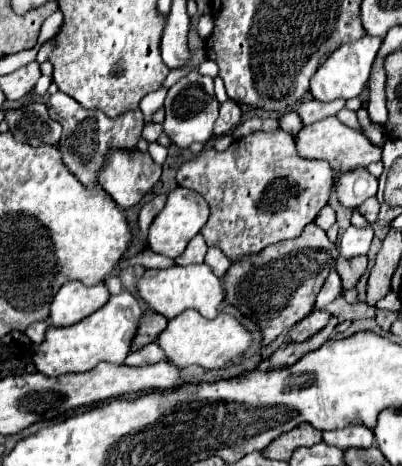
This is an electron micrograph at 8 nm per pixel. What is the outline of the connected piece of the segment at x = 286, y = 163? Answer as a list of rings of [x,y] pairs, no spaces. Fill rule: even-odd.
[[[279,128],[279,130],[273,130],[273,132],[255,132],[255,134],[249,134],[249,136],[241,138],[241,140],[235,140],[225,152],[217,152],[215,148],[205,148],[197,158],[185,162],[185,164],[179,168],[179,172],[177,172],[177,182],[179,182],[179,186],[191,188],[191,190],[203,194],[203,196],[207,198],[207,202],[209,202],[211,216],[209,216],[207,226],[203,226],[203,230],[201,230],[201,234],[203,234],[207,246],[219,246],[233,262],[239,262],[243,256],[259,254],[259,252],[261,252],[263,248],[267,248],[269,244],[275,244],[275,242],[281,242],[281,240],[289,240],[289,238],[299,236],[299,234],[303,232],[303,228],[305,228],[309,222],[313,222],[315,216],[319,214],[319,210],[327,204],[327,200],[329,200],[329,196],[331,196],[331,192],[333,192],[333,188],[335,188],[335,172],[331,170],[329,162],[325,162],[325,160],[305,160],[305,158],[301,158],[301,156],[297,154],[295,138],[293,138],[291,134],[287,134],[285,130]]]

